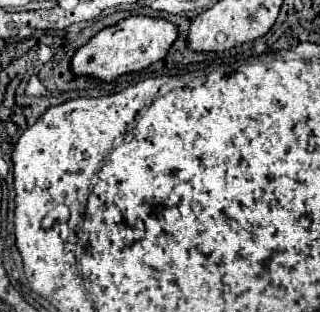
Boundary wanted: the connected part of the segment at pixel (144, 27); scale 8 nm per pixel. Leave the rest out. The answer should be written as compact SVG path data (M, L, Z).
M128 17L114 27L102 29L84 47L80 47L70 61L70 69L74 75L80 75L80 77L88 75L98 81L110 83L120 75L146 69L148 65L164 59L164 55L168 53L168 49L176 37L178 37L176 25L166 19Z

